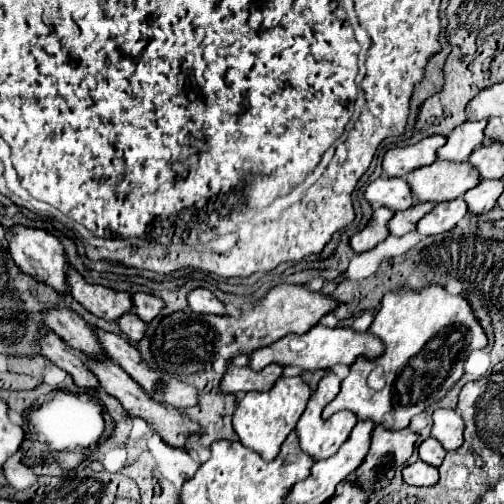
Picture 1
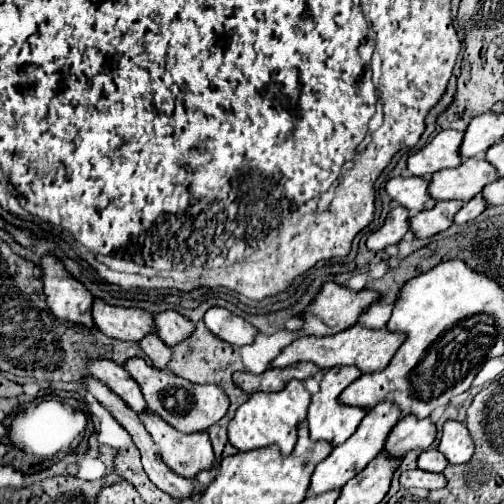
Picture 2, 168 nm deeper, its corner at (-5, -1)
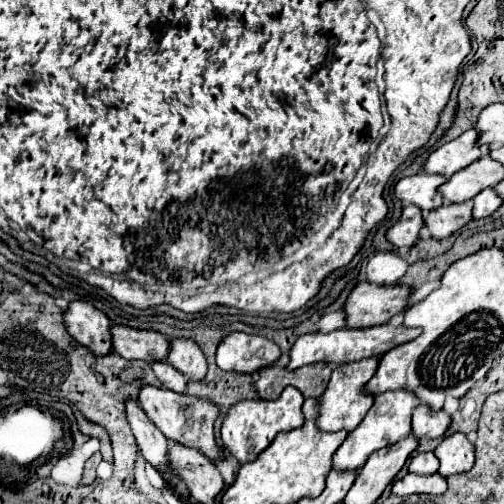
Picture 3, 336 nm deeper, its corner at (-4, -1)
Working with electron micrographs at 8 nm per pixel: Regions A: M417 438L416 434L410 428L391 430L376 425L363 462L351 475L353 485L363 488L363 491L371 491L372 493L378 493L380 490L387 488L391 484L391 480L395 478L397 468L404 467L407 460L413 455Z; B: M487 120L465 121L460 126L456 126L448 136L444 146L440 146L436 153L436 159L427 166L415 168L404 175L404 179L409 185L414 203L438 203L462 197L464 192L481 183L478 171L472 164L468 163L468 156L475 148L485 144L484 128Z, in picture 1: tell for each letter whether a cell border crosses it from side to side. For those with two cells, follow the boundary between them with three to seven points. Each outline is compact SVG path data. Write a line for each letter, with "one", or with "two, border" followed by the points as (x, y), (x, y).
A: one
B: two, border (436, 159), (452, 162), (467, 161)

